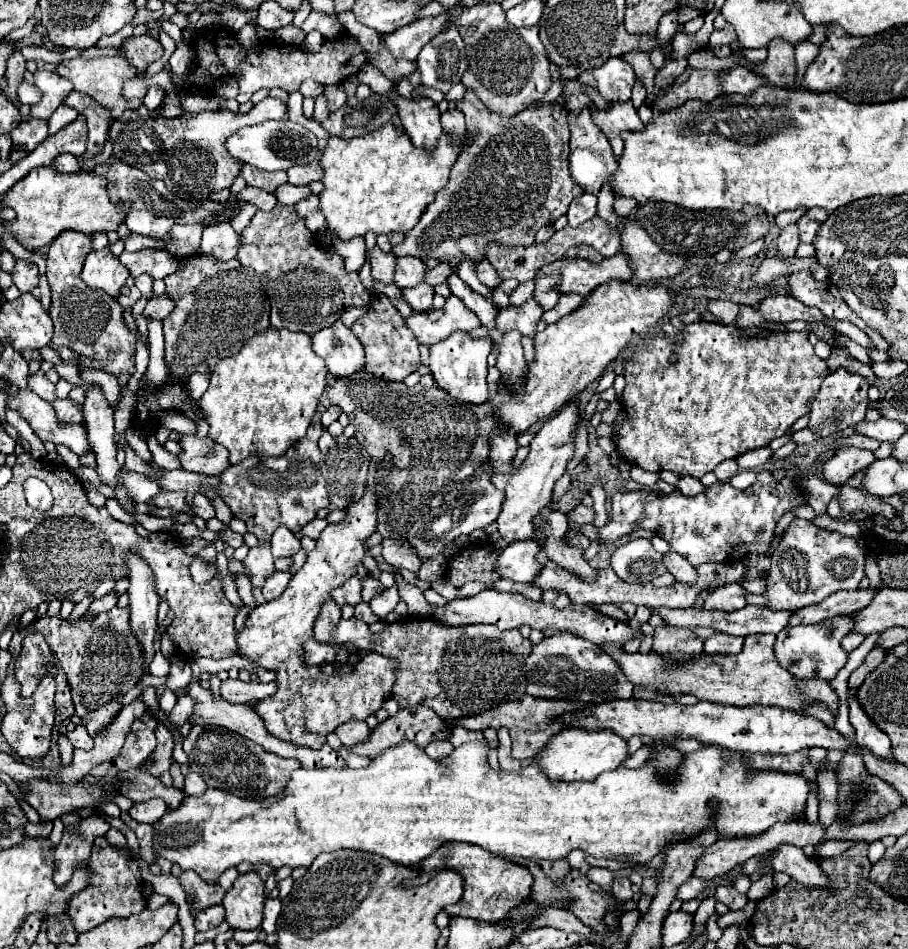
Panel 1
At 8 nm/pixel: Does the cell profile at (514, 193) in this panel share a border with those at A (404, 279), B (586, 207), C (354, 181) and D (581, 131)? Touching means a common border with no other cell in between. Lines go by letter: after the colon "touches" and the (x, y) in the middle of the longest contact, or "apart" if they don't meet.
A: touches (412, 256)
B: touches (571, 202)
C: touches (444, 185)
D: touches (569, 154)

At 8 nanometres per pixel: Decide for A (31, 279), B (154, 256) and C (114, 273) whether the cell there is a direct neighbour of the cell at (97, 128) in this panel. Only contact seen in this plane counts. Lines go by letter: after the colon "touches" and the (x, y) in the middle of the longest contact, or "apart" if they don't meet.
A: apart
B: apart
C: apart

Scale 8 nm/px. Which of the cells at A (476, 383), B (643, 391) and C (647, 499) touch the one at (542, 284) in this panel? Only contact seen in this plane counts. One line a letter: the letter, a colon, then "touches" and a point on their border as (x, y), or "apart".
A: apart
B: apart
C: apart

